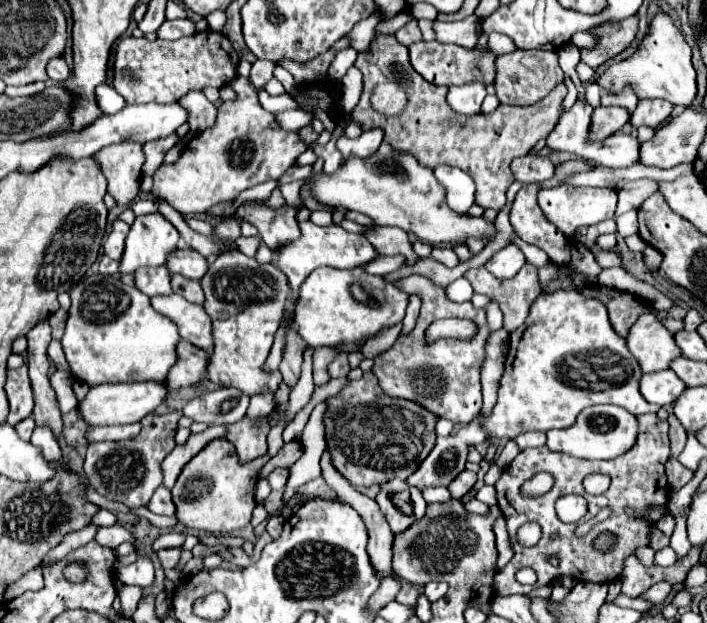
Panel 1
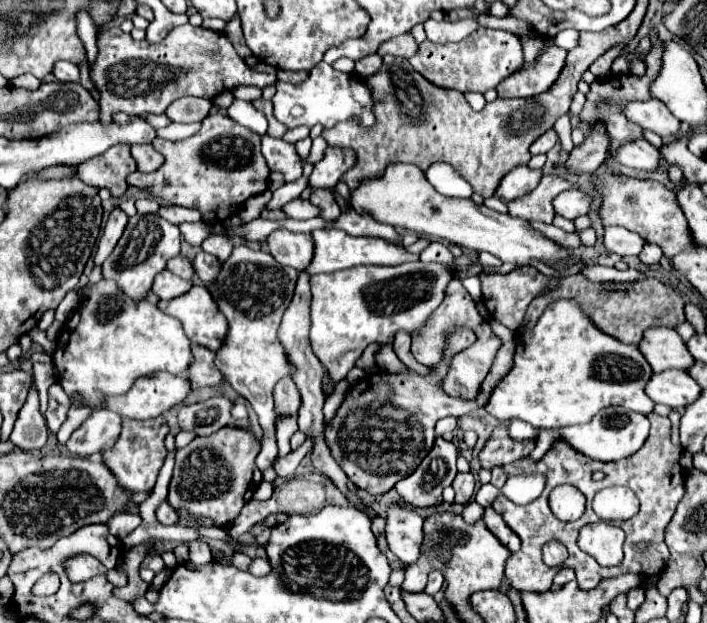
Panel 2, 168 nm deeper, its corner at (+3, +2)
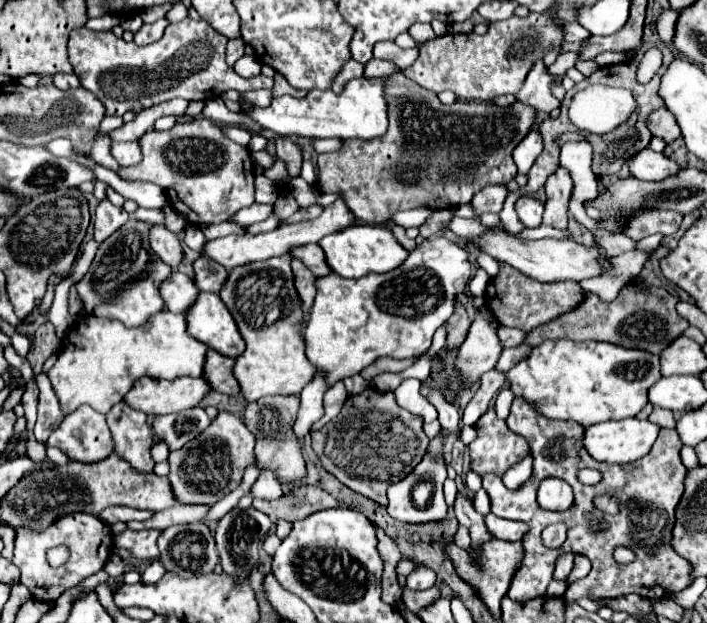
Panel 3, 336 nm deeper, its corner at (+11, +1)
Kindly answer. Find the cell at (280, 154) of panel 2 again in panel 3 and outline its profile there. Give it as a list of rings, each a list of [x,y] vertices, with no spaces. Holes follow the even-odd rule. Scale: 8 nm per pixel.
[[[225,127],[223,129],[233,141],[237,141],[237,143],[241,143],[241,145],[249,145],[251,143],[251,133],[247,133],[245,129],[241,129],[241,127]]]

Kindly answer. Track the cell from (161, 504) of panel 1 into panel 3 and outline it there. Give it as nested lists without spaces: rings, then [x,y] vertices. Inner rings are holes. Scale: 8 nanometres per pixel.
[[[126,528],[123,532],[114,536],[114,545],[129,549],[133,557],[137,559],[157,559],[157,537],[161,535],[161,529],[143,529],[143,531],[132,531]]]

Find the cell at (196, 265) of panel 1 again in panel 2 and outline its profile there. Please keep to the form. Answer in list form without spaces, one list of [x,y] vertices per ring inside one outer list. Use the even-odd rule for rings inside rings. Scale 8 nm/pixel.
[[[199,250],[195,260],[193,260],[193,268],[195,268],[197,278],[203,284],[209,284],[209,282],[213,282],[217,278],[217,272],[221,272],[221,262],[215,256]]]

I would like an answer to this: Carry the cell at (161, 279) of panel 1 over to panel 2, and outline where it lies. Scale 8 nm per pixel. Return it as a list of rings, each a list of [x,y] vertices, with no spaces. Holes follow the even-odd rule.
[[[169,270],[161,272],[153,282],[153,294],[157,294],[161,300],[173,300],[177,296],[183,296],[191,290],[191,282],[181,280],[179,276],[173,276]]]

